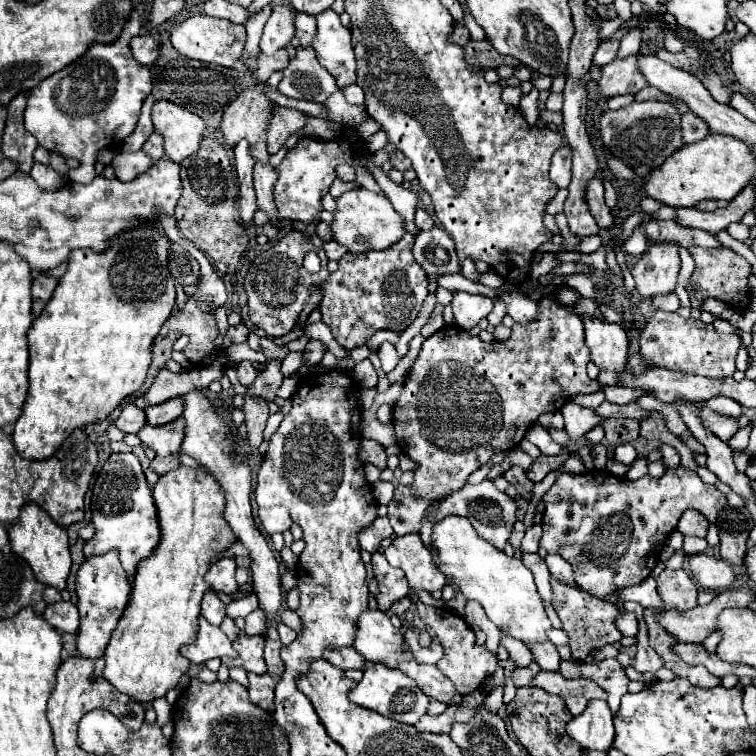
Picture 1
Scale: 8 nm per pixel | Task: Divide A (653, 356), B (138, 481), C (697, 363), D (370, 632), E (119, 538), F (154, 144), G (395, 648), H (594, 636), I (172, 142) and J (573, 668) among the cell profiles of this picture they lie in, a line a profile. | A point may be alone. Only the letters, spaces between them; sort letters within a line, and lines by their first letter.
A C
B E
D G
F
H
I
J

